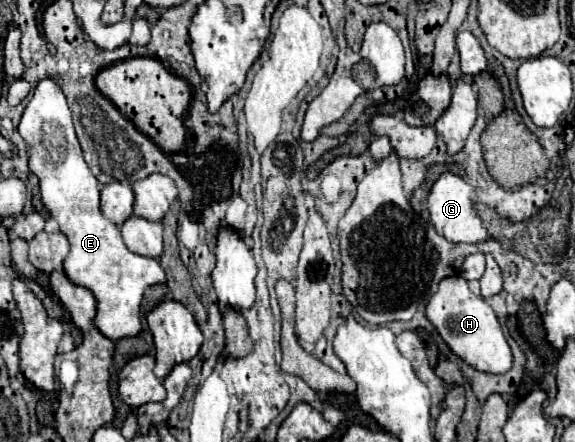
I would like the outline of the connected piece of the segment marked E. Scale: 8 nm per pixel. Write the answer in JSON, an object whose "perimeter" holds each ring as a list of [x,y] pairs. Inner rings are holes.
{"perimeter":[[[44,79],[36,85],[18,131],[28,143],[28,167],[40,179],[42,203],[70,241],[70,253],[62,267],[64,275],[74,285],[82,285],[92,291],[96,299],[94,325],[102,335],[112,341],[138,335],[142,329],[142,293],[150,285],[164,283],[166,275],[156,259],[128,251],[120,229],[100,213],[100,185],[82,157],[66,97],[54,79]]]}

